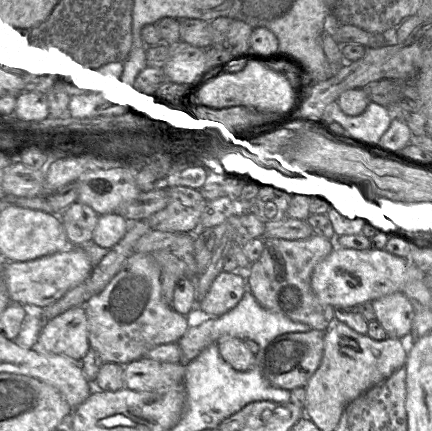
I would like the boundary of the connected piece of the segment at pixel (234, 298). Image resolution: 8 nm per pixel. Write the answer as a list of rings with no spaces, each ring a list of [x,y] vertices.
[[[223,270],[214,279],[198,307],[210,316],[221,316],[239,303],[246,290],[247,281],[241,275]]]

